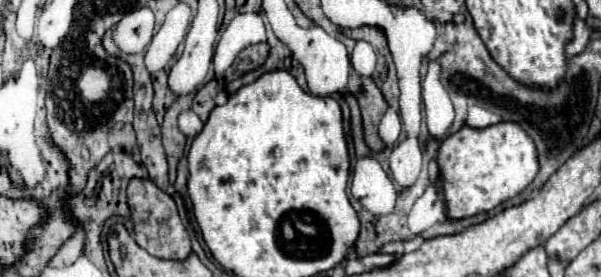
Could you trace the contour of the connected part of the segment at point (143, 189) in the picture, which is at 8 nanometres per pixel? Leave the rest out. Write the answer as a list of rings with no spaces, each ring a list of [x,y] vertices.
[[[133,179],[127,187],[129,197],[129,209],[131,219],[135,219],[135,241],[153,257],[159,259],[187,259],[191,255],[191,239],[187,235],[187,229],[183,227],[175,201],[153,181],[149,179]]]

